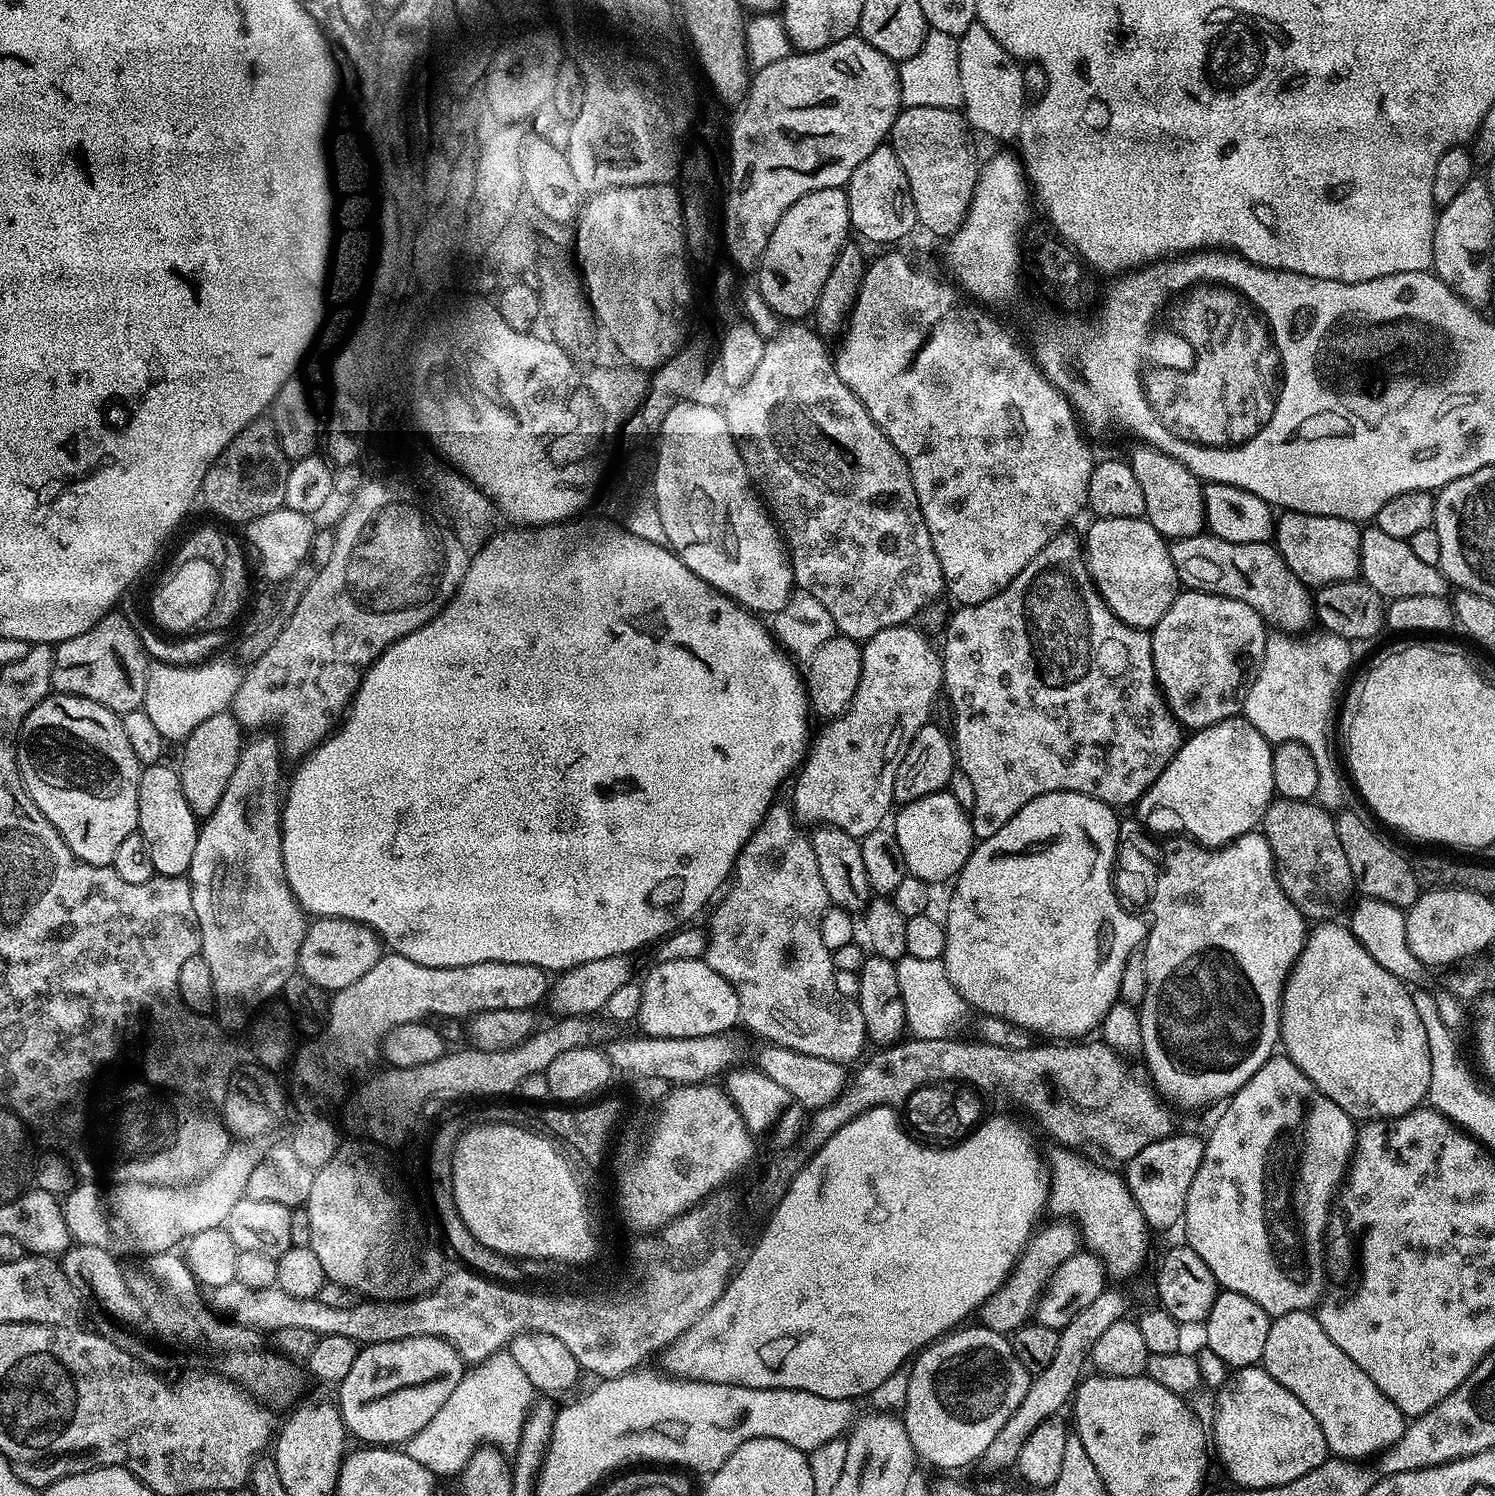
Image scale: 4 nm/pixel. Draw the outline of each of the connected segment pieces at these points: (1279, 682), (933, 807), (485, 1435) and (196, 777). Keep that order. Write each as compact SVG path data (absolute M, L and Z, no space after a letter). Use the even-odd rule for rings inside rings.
M1288 634L1269 635L1264 647L1264 661L1256 671L1248 693L1244 695L1242 715L1245 720L1266 737L1273 745L1286 740L1293 740L1310 750L1314 754L1314 766L1318 766L1318 786L1314 797L1315 803L1325 810L1340 810L1344 804L1344 784L1340 781L1340 772L1336 769L1336 760L1332 757L1332 748L1328 745L1328 727L1332 724L1332 711L1337 711L1338 696L1336 691L1352 664L1353 645L1341 636L1322 634L1316 644L1299 644L1299 639Z
M951 791L931 792L928 796L918 798L913 804L903 805L895 813L896 825L894 831L898 838L898 846L902 846L902 858L906 858L906 866L908 867L908 875L914 878L922 878L922 882L926 882L930 886L936 884L947 885L949 882L955 881L959 876L962 866L966 866L966 862L970 858L974 847L974 837L972 835L972 818L971 815L960 805L960 800L956 796L951 796Z
M501 1350L487 1356L465 1371L458 1386L454 1386L450 1393L450 1398L446 1398L442 1410L438 1410L438 1414L434 1414L434 1418L418 1430L418 1434L406 1441L407 1454L438 1478L444 1478L463 1472L464 1463L484 1443L495 1444L505 1454L515 1453L526 1413L534 1404L532 1396L534 1389L530 1378L522 1374L511 1351Z
M225 710L214 714L214 718L206 718L185 740L182 741L184 753L180 756L178 771L182 782L182 794L186 794L186 802L197 818L214 814L214 806L222 799L226 790L226 782L230 782L230 774L234 774L234 766L238 766L238 758L242 747L242 729L231 711Z

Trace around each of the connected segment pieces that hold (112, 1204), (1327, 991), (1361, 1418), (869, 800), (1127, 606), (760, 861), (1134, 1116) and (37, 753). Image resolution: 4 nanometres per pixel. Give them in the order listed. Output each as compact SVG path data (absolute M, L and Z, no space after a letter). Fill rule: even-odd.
M256 1142L233 1143L213 1168L191 1182L108 1182L105 1188L100 1184L77 1183L62 1204L73 1241L98 1246L98 1250L106 1250L117 1258L139 1258L179 1249L189 1236L221 1227L230 1209L244 1199L250 1173L265 1154L265 1149L258 1145Z
M1320 922L1309 931L1296 960L1292 963L1292 971L1288 973L1288 981L1284 984L1284 993L1280 999L1280 1039L1283 1055L1288 1056L1302 1070L1302 1074L1313 1083L1314 1087L1326 1098L1337 1103L1356 1122L1369 1120L1389 1120L1394 1116L1401 1116L1410 1110L1421 1107L1427 1101L1430 1086L1430 1046L1426 1042L1425 1027L1422 1026L1418 1013L1414 1010L1412 993L1407 984L1384 970L1363 948L1362 942L1348 926L1336 924L1340 922Z
M1311 1311L1282 1314L1272 1320L1270 1334L1266 1334L1262 1366L1268 1371L1270 1378L1286 1386L1286 1390L1290 1390L1290 1394L1294 1394L1294 1398L1298 1398L1298 1402L1302 1402L1302 1406L1306 1406L1306 1410L1314 1414L1314 1422L1322 1426L1328 1451L1333 1457L1357 1462L1363 1461L1363 1456L1375 1457L1404 1433L1406 1418L1400 1413L1398 1406L1394 1406L1394 1402L1390 1402L1390 1398L1386 1398L1386 1394L1382 1394L1382 1390L1378 1390L1378 1386L1370 1382L1370 1374L1366 1374L1366 1370L1362 1370L1362 1366L1358 1366L1358 1362L1354 1362L1354 1358L1350 1358L1346 1350L1330 1342L1330 1334L1322 1330Z
M901 626L898 628L887 628L878 634L874 634L869 640L863 641L862 644L862 674L858 682L858 690L854 694L852 703L848 705L847 710L842 716L835 717L824 728L824 733L820 738L815 739L814 747L809 751L806 761L802 766L800 778L796 782L796 793L792 796L791 807L794 809L794 816L801 825L814 824L812 826L831 826L840 828L846 834L863 838L866 834L877 831L881 827L880 824L889 816L894 808L892 795L894 794L894 782L898 774L898 766L902 766L902 758L906 758L906 750L910 746L910 742L914 742L914 738L918 734L918 730L923 724L929 723L932 707L936 704L936 695L941 695L944 686L944 661L941 653L932 649L932 644L913 626Z
M1099 518L1091 521L1086 536L1086 559L1088 569L1092 574L1092 582L1096 585L1100 596L1108 603L1110 610L1119 620L1126 622L1132 628L1151 630L1170 610L1174 598L1181 591L1182 585L1174 570L1172 549L1169 541L1146 518Z
M780 806L773 807L768 817L765 818L764 823L761 824L760 831L748 841L740 853L739 859L736 860L734 869L734 884L736 880L736 886L712 916L708 951L704 953L702 958L708 963L710 970L722 974L722 978L726 978L726 982L730 982L730 986L734 986L734 990L738 994L740 1024L743 1027L748 1027L750 1031L761 1036L762 1039L770 1040L766 1042L771 1042L781 1048L789 1048L798 1054L808 1054L814 1058L826 1058L830 1062L838 1062L848 1066L851 1065L851 1060L857 1059L856 1061L859 1061L865 1055L866 1033L862 1010L855 1000L838 994L838 986L836 985L837 970L832 965L832 954L826 950L826 946L822 942L822 930L820 929L822 926L822 914L830 907L830 901L826 894L826 885L822 882L822 874L818 874L818 862L814 858L811 843L807 839L802 840L796 834L796 828L798 829L797 821L794 819L793 813L787 807L785 808L780 808Z
M1096 1040L1096 1042L1080 1042L1077 1044L1049 1044L1050 1046L1035 1046L1030 1044L1022 1050L1016 1050L1016 1100L1012 1104L1017 1109L1024 1109L1033 1114L1038 1120L1039 1124L1056 1140L1059 1145L1071 1148L1080 1148L1082 1144L1096 1144L1103 1148L1103 1150L1116 1160L1127 1162L1136 1157L1141 1150L1146 1146L1154 1143L1154 1141L1164 1140L1173 1133L1172 1118L1162 1108L1163 1103L1159 1097L1151 1090L1149 1085L1142 1085L1130 1078L1123 1062L1123 1059L1117 1055L1116 1052L1110 1050L1105 1046L1103 1041Z
M50 694L45 700L38 702L38 706L34 706L34 710L30 710L30 714L22 722L16 745L16 761L20 767L20 777L24 779L24 789L30 794L34 806L38 806L38 810L42 810L42 814L56 827L58 834L62 834L66 846L70 846L73 854L87 864L111 865L119 844L126 838L130 838L130 834L137 832L140 826L138 822L138 782L142 765L138 762L138 758L134 758L134 750L126 738L126 730L122 730L121 717L106 706L98 702L90 702L81 696Z

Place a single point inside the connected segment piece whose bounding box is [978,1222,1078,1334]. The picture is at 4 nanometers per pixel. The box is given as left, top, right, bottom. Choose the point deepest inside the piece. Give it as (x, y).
(1011, 1306)

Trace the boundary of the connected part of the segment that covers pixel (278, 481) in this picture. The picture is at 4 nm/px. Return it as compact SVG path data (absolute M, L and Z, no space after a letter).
M264 418L258 419L243 428L210 466L204 479L202 500L208 503L214 515L233 520L240 526L247 525L262 514L284 507L289 467L290 461L284 455L271 423Z

